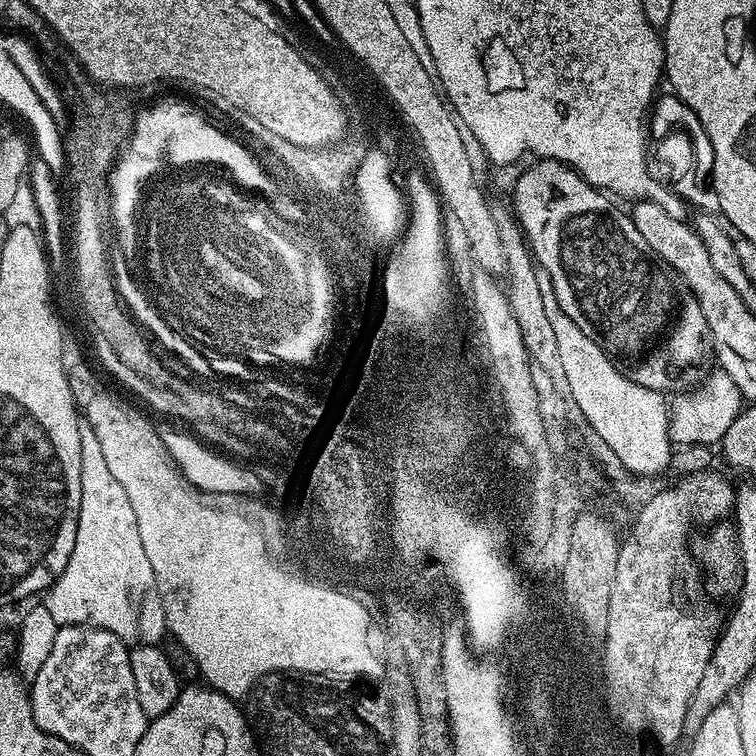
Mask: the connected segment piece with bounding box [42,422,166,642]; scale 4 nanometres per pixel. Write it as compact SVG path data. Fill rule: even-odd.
M81 422L78 426L78 439L80 449L82 449L82 498L78 506L78 526L74 534L74 550L70 550L70 562L66 562L66 570L62 570L62 574L48 589L43 593L42 606L46 610L50 610L54 622L58 626L66 624L78 624L85 628L101 628L102 630L110 630L110 634L114 634L120 640L132 642L132 639L140 632L140 608L144 611L144 637L148 642L159 641L160 635L165 635L166 625L164 623L164 607L162 606L162 598L158 594L158 586L154 578L154 570L150 570L150 558L146 558L146 549L142 546L142 537L138 535L138 522L134 518L134 506L130 506L130 498L126 498L126 490L118 483L118 478L114 478L114 473L110 471L110 466L106 463L106 457L102 455L102 446L98 442L98 437L94 434L92 426L88 422Z

